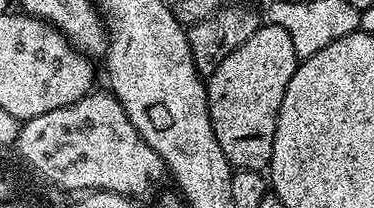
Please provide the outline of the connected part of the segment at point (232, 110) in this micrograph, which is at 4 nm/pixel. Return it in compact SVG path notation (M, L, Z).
M265 22L239 50L231 50L231 54L219 62L219 70L207 77L211 126L234 169L250 172L268 169L279 106L283 106L287 82L291 82L298 63L291 34L287 34L283 26Z

